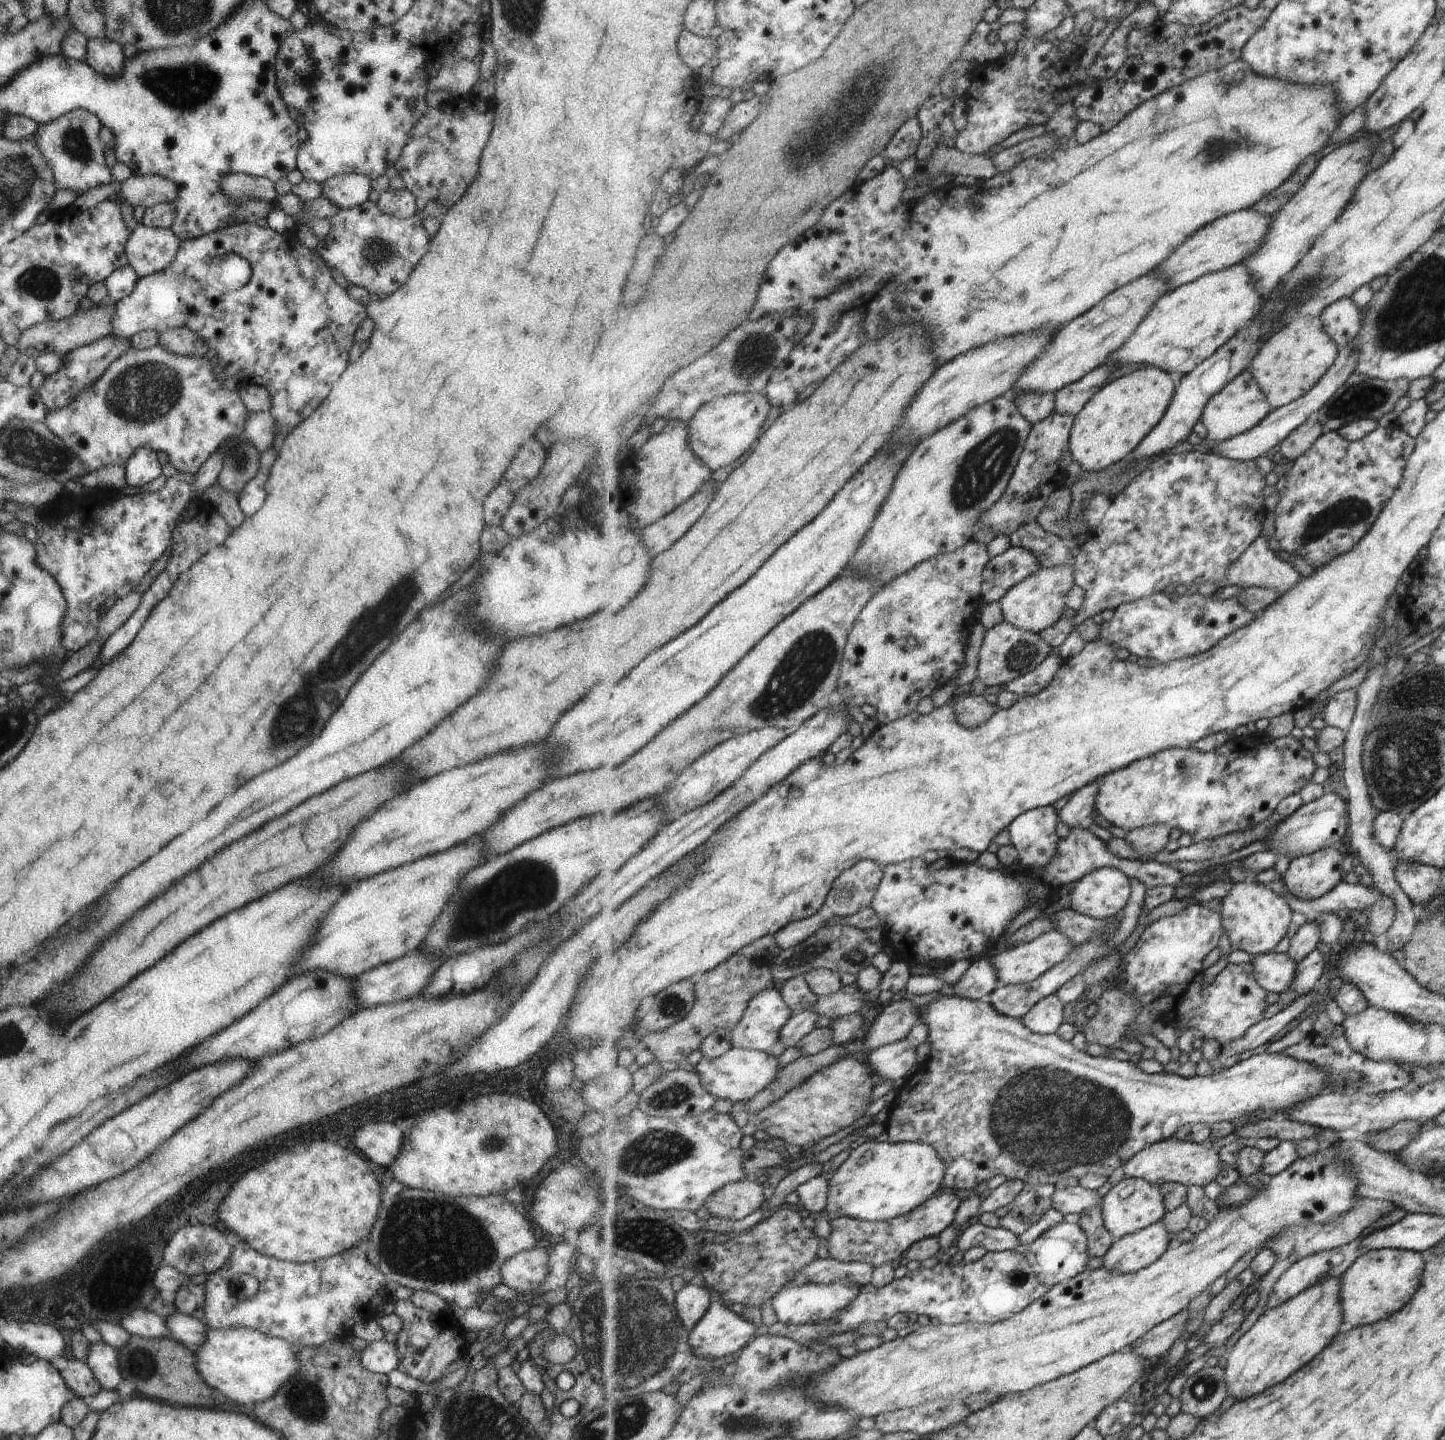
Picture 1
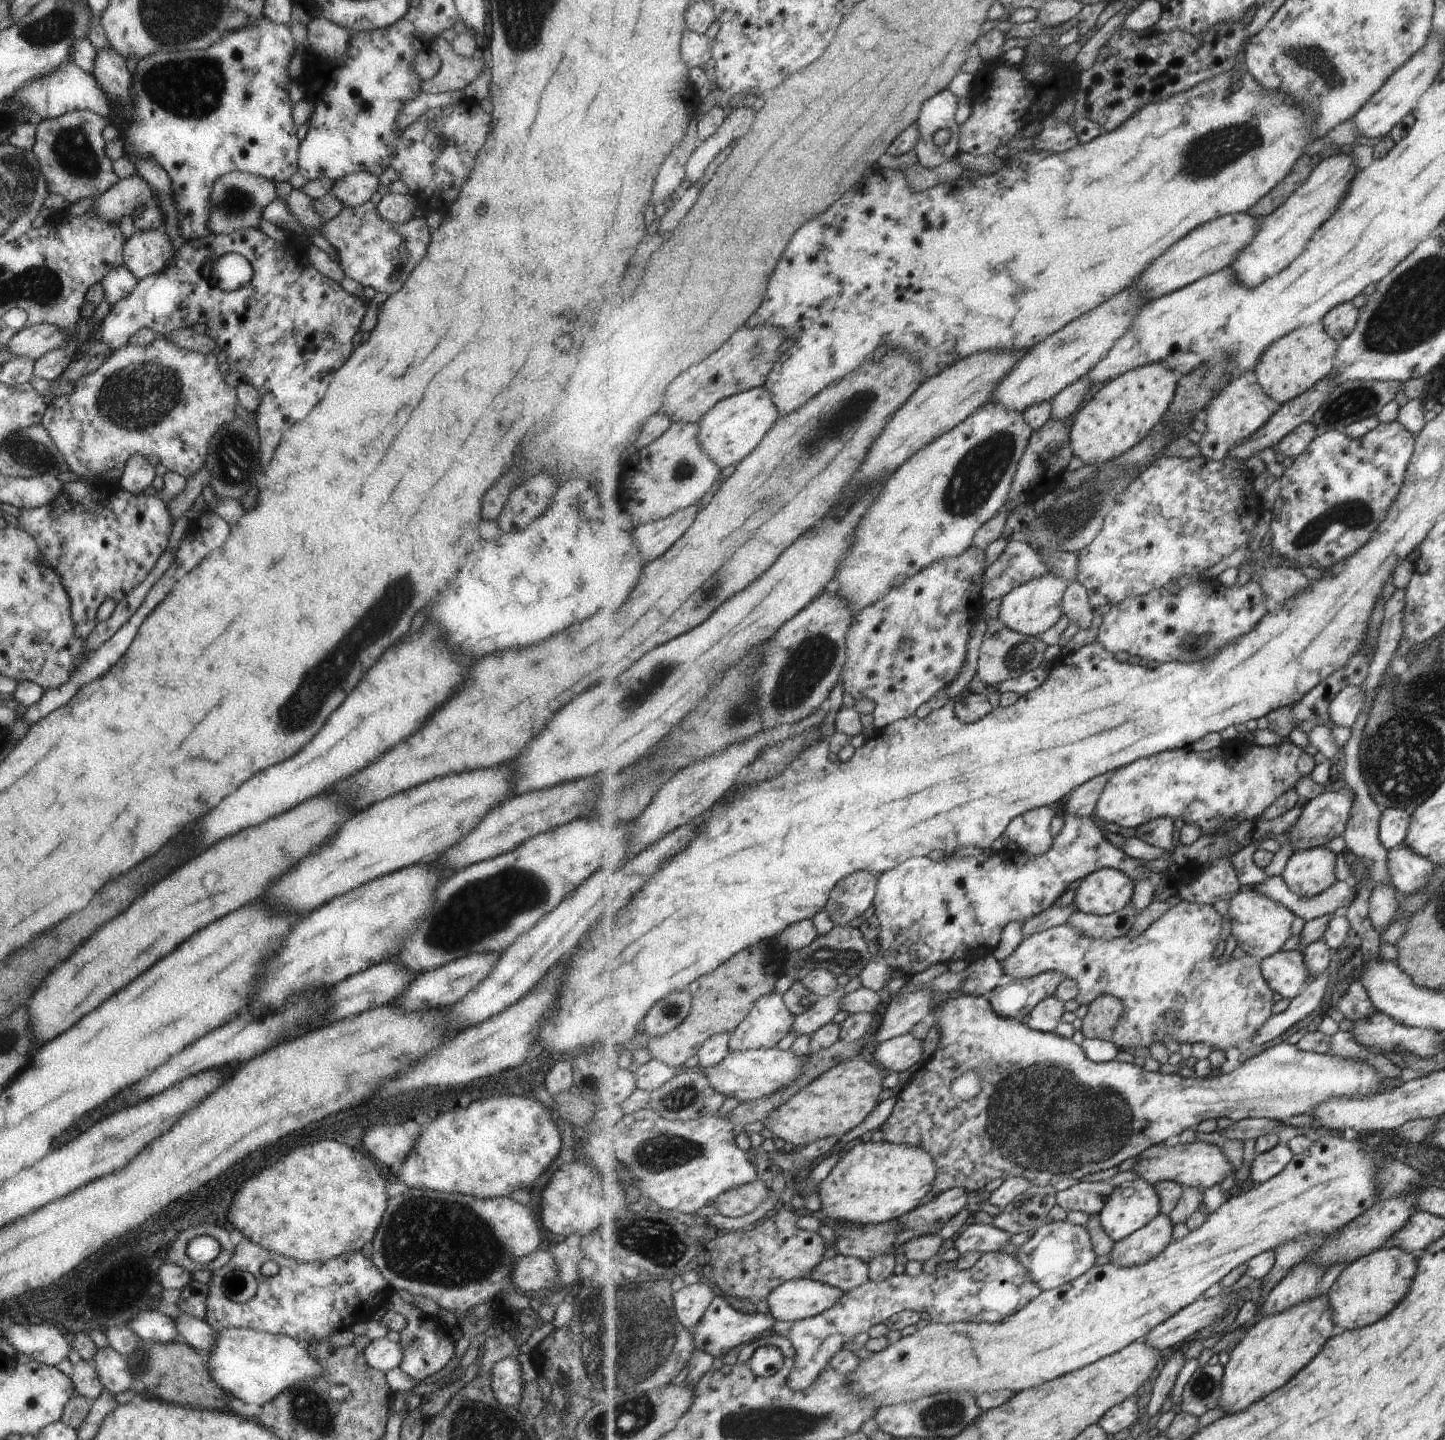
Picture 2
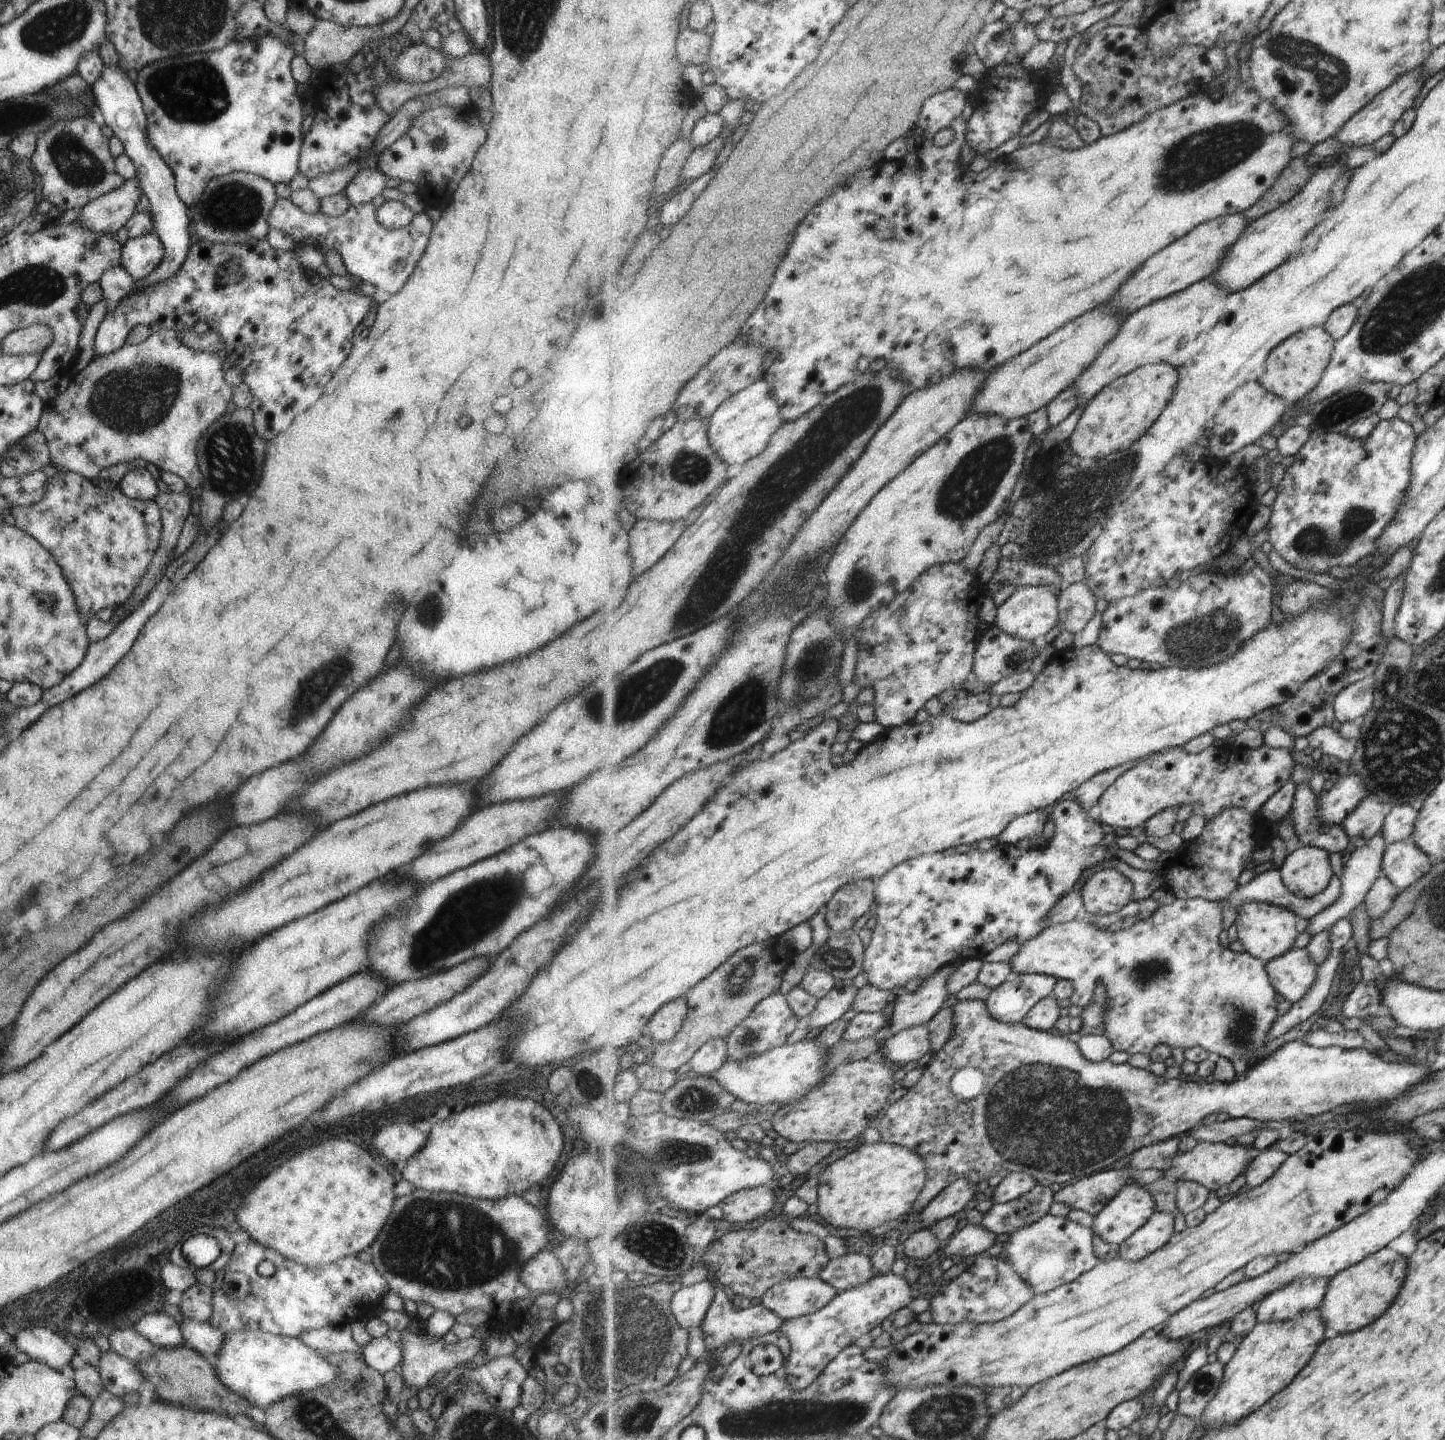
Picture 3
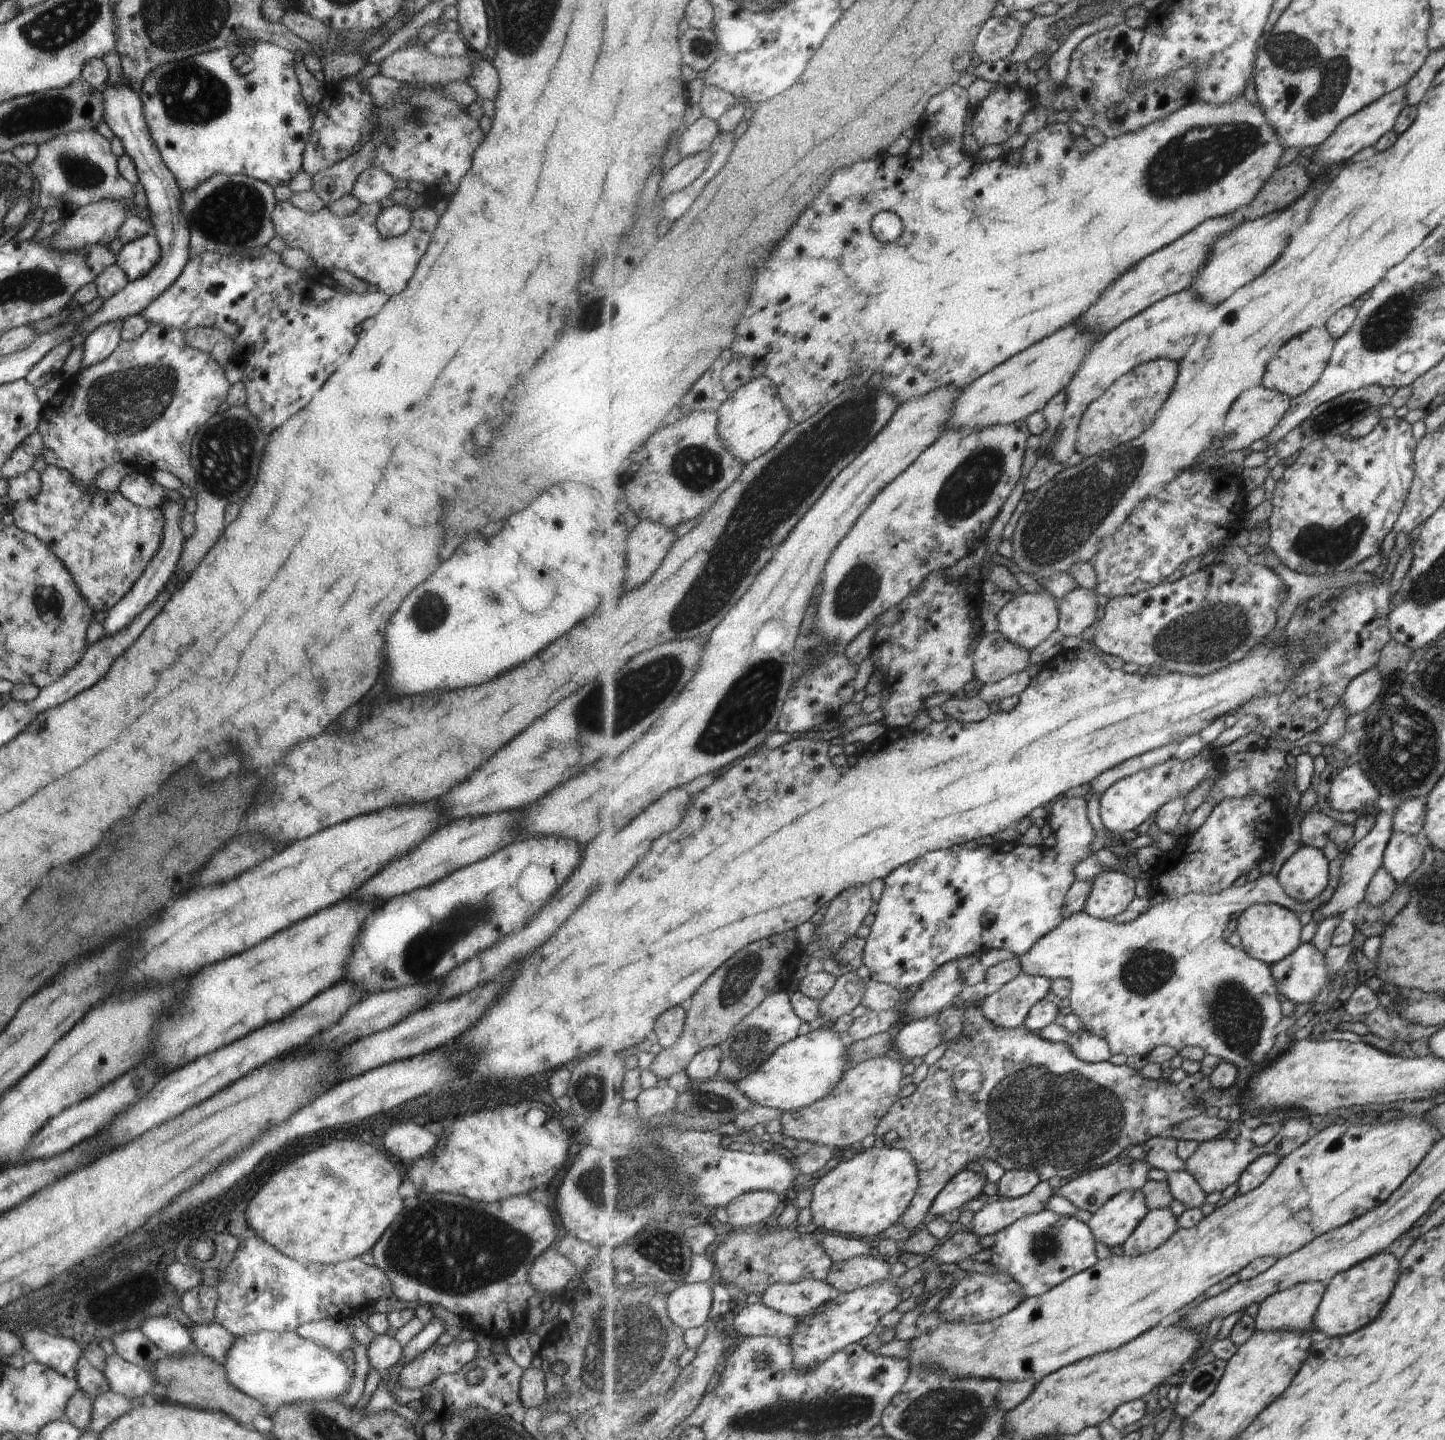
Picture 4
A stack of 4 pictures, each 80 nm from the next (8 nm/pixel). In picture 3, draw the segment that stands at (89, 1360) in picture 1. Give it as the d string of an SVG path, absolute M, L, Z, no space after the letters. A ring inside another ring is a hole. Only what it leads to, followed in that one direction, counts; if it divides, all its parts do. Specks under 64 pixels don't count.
M103 1352L97 1362L101 1383L115 1397L137 1393L143 1379L134 1364L113 1352Z

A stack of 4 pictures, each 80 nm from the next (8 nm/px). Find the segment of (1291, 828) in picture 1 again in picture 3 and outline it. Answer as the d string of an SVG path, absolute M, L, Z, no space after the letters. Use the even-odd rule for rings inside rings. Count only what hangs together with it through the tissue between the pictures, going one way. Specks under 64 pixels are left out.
M1350 771L1338 778L1329 791L1324 791L1318 799L1319 818L1329 826L1341 824L1349 814L1372 795L1363 778Z

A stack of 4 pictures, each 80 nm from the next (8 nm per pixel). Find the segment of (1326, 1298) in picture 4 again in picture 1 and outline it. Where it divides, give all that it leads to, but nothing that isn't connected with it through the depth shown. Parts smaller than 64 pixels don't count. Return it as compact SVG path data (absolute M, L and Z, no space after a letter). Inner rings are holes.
M1375 1249L1361 1255L1342 1276L1344 1320L1365 1326L1393 1316L1401 1310L1421 1285L1424 1255L1405 1249Z

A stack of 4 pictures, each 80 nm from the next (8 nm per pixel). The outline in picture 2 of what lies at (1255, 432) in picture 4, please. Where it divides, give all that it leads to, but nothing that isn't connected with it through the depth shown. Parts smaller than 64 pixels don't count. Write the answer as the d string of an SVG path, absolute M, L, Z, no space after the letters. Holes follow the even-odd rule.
M1247 372L1245 376L1231 381L1204 411L1206 432L1197 444L1198 450L1208 459L1219 460L1225 458L1238 442L1255 434L1282 407L1274 398L1266 393L1259 384L1255 372Z

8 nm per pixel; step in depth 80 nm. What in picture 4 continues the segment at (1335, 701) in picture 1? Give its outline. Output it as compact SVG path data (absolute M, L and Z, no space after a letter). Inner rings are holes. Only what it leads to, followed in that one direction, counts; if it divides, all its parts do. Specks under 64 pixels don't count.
M1379 666L1355 678L1340 701L1343 702L1345 714L1351 718L1355 714L1365 712L1369 706L1373 706L1373 702L1377 700L1384 686L1387 686L1387 683Z

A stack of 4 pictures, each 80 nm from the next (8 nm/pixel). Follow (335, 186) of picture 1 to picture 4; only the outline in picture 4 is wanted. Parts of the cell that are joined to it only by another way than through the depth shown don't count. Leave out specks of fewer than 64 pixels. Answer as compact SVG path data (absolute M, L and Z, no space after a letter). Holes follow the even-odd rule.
M375 166L367 167L360 172L351 187L349 194L360 203L378 202L394 189L394 178Z

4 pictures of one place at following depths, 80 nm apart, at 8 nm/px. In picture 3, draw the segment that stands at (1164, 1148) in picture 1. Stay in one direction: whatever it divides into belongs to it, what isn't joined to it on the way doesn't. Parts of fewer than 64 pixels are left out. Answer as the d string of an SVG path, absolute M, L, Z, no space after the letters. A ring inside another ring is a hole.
M1238 1141L1231 1145L1221 1143L1199 1143L1189 1152L1177 1152L1173 1158L1173 1166L1162 1170L1164 1176L1174 1176L1177 1181L1191 1180L1205 1186L1210 1192L1219 1190L1221 1186L1229 1185L1237 1176L1245 1174L1248 1166L1262 1154L1253 1144ZM1246 1166L1246 1167L1245 1167Z

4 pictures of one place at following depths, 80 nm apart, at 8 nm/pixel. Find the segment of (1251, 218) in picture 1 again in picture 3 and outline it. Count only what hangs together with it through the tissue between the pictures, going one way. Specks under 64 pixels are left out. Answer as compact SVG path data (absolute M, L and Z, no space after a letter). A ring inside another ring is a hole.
M1237 213L1216 218L1199 225L1187 236L1173 242L1145 264L1121 287L1109 305L1121 318L1127 319L1131 313L1153 304L1179 291L1189 288L1196 282L1213 277L1220 269L1222 260L1230 248L1246 233L1251 220L1245 214Z

